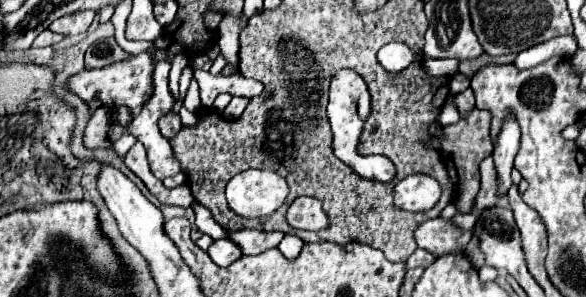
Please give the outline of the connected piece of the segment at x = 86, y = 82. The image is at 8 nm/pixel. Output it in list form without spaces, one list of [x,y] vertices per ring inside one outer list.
[[[138,54],[138,56],[132,56],[132,60],[126,60],[124,64],[110,64],[98,70],[82,70],[74,78],[70,78],[70,88],[86,102],[100,100],[108,108],[112,108],[114,104],[142,108],[152,96],[152,68],[154,68],[154,62],[150,54]]]

